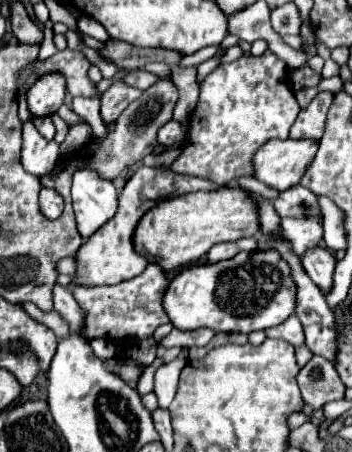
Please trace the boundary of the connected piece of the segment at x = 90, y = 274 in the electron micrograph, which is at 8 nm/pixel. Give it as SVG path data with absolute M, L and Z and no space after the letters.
M139 166L137 172L129 178L125 184L121 196L119 196L119 208L117 214L105 222L95 234L91 234L87 240L83 240L81 248L75 254L75 264L77 270L73 274L71 284L81 284L81 286L103 286L103 284L119 284L125 280L135 278L139 272L145 270L147 260L135 252L131 234L135 230L135 222L149 210L149 206L155 206L155 202L167 200L171 196L181 196L187 192L197 192L197 190L219 190L211 180L191 176L191 174L177 174L169 168L149 168L149 166Z

